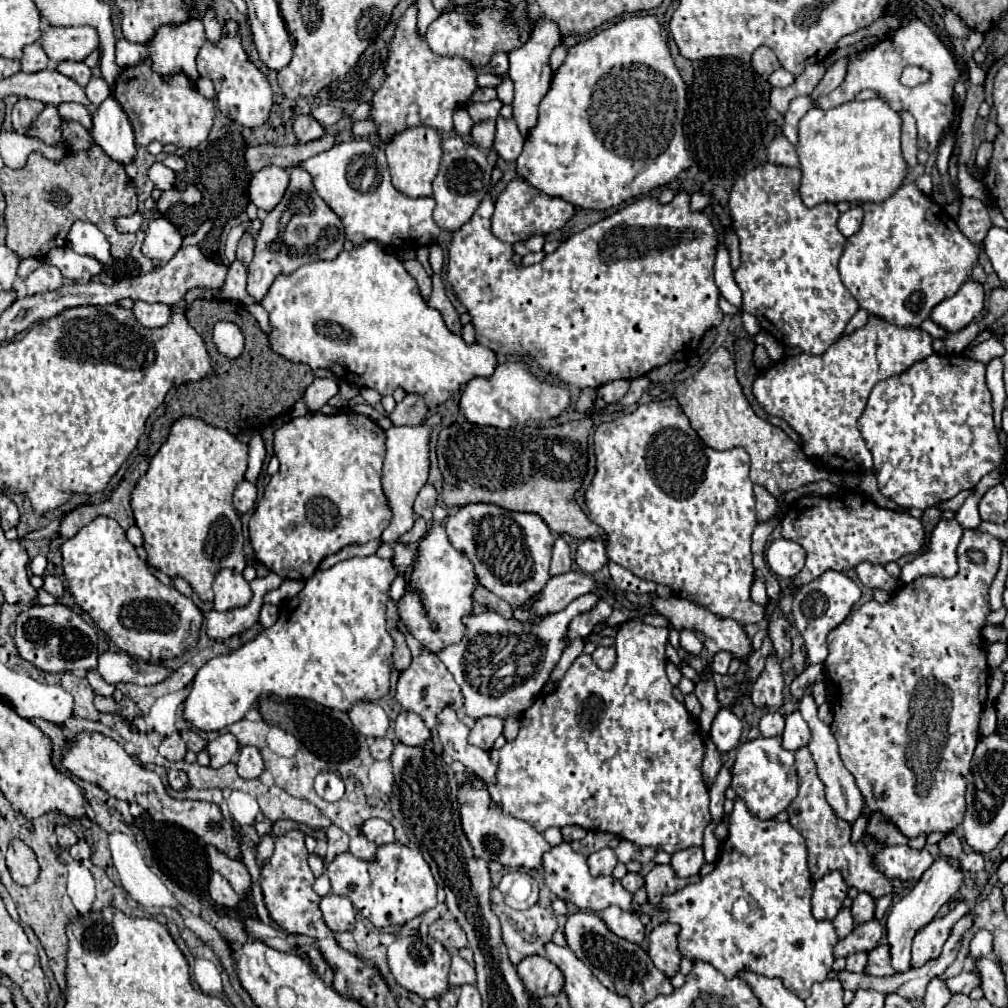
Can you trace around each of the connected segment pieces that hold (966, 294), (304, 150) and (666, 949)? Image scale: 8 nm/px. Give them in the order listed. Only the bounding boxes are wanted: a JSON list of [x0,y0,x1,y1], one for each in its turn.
[[932,280,984,332],[246,134,336,172],[650,922,680,978]]

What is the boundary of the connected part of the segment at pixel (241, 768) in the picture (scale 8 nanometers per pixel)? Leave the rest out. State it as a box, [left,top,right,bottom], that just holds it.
[236,746,264,778]

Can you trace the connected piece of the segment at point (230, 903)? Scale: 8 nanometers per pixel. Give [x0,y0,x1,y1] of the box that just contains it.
[208,872,240,908]

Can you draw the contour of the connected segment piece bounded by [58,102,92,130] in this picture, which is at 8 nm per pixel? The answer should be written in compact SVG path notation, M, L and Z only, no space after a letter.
M76 102L60 104L60 106L58 106L58 112L60 112L60 116L62 116L64 120L76 120L76 122L80 122L86 130L92 128L92 116L90 116L90 112L86 110L86 106L80 106L80 104L76 104Z

